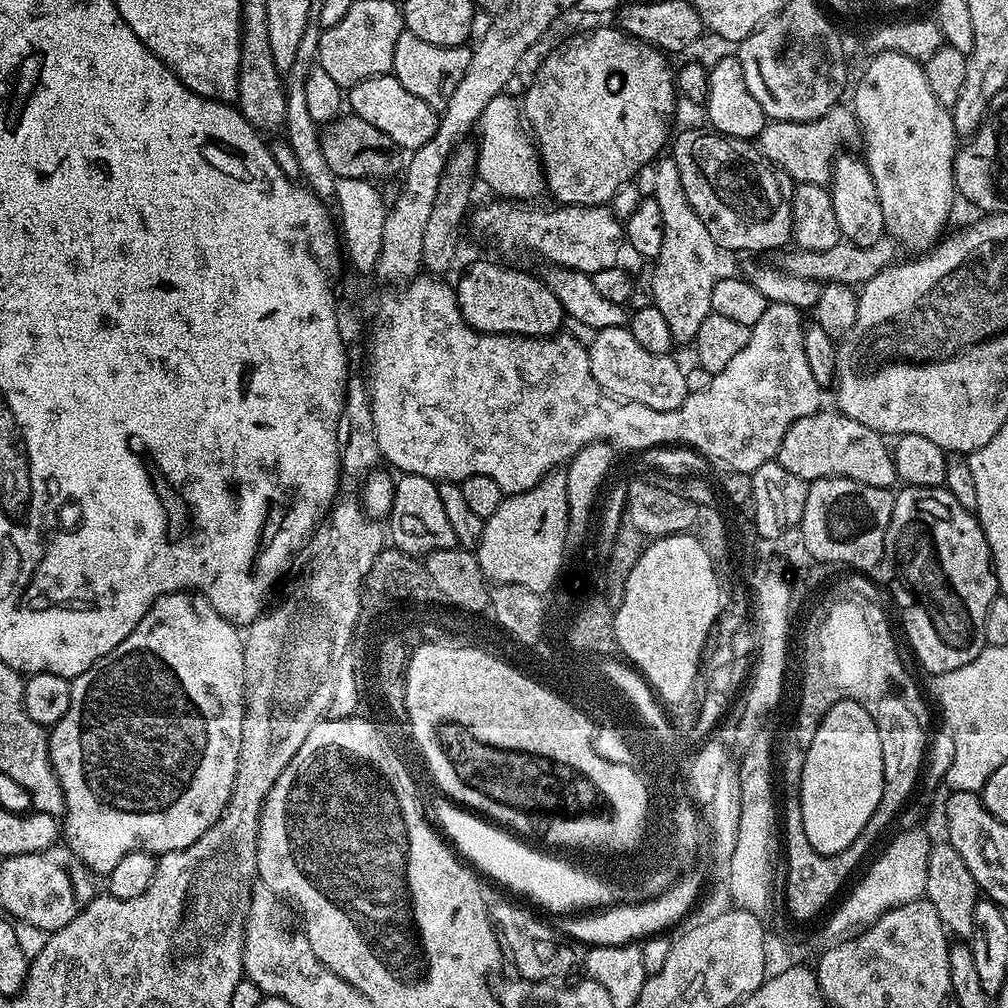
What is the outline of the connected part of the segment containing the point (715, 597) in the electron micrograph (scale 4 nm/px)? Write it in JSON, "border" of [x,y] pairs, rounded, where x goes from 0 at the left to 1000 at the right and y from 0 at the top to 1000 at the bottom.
{"border":[[[665,531],[648,535],[625,566],[617,597],[610,603],[615,638],[626,651],[634,655],[634,660],[638,660],[656,688],[667,691],[667,696],[679,689],[683,683],[688,664],[697,649],[698,639],[716,604],[715,572],[706,562],[708,556],[685,531]]]}

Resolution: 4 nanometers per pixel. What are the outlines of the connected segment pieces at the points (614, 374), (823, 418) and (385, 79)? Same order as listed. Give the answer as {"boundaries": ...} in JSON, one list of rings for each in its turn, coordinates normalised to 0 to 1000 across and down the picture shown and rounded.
{"boundaries":[[[[596,325],[587,341],[582,342],[585,367],[593,383],[616,397],[633,399],[645,403],[645,407],[669,407],[675,405],[684,388],[679,374],[680,366],[675,365],[666,352],[645,351],[629,335],[629,331],[618,325]]],[[[814,407],[800,415],[792,415],[792,419],[780,427],[780,435],[776,435],[770,459],[803,478],[815,474],[843,474],[859,482],[885,484],[891,473],[882,438],[836,409],[824,408]]],[[[388,73],[363,77],[350,87],[344,88],[343,103],[348,114],[367,121],[367,125],[375,125],[383,137],[387,137],[399,149],[411,149],[415,145],[423,145],[427,137],[431,137],[431,129],[435,129],[437,115],[434,108],[429,107],[419,97],[407,93],[399,81]]]]}

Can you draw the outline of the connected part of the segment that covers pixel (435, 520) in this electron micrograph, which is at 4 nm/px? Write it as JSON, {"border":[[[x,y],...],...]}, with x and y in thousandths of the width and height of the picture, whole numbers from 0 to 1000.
{"border":[[[401,470],[396,475],[392,477],[389,506],[383,513],[383,528],[391,543],[416,554],[431,546],[453,543],[450,526],[446,526],[446,514],[442,514],[438,494],[435,494],[434,477],[424,476],[415,470]]]}

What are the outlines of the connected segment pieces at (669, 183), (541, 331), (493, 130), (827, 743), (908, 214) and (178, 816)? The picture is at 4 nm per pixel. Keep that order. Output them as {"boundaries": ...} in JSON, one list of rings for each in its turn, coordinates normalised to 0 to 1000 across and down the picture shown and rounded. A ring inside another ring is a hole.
{"boundaries":[[[[659,158],[651,163],[653,174],[646,195],[657,208],[659,229],[657,248],[651,254],[651,267],[647,270],[646,301],[653,308],[657,308],[657,315],[661,315],[661,323],[665,323],[668,338],[672,342],[686,342],[696,319],[700,319],[700,315],[707,310],[704,292],[708,292],[708,280],[716,270],[716,250],[711,246],[708,236],[704,236],[700,224],[696,224],[696,216],[688,212],[688,204],[685,204],[685,196],[681,196],[681,188],[677,188],[677,173],[673,173],[671,160]],[[694,266],[698,267],[694,270]]],[[[476,258],[473,262],[465,264],[464,271],[456,279],[451,279],[450,285],[452,288],[452,302],[456,305],[458,315],[465,323],[475,329],[503,329],[509,333],[550,333],[561,324],[562,314],[558,304],[554,300],[554,296],[550,296],[550,292],[546,292],[546,288],[540,283],[539,277],[535,273],[527,274],[526,271],[515,270],[512,266],[499,266],[496,262],[487,262],[484,258]]],[[[497,93],[492,95],[482,105],[482,109],[474,120],[476,139],[472,148],[472,173],[478,180],[481,179],[489,187],[491,193],[503,196],[509,200],[528,200],[535,190],[541,189],[540,169],[536,161],[536,152],[530,142],[529,136],[522,130],[518,122],[518,107],[511,94]]],[[[846,699],[841,702],[836,702],[835,705],[827,704],[824,708],[819,708],[818,712],[816,712],[815,720],[813,720],[813,730],[806,731],[803,737],[803,743],[800,744],[793,786],[795,792],[796,819],[799,821],[799,827],[803,831],[806,842],[816,849],[826,849],[835,843],[839,843],[843,839],[843,835],[847,835],[847,831],[851,831],[851,827],[855,827],[855,823],[859,819],[859,815],[863,815],[867,804],[871,804],[871,796],[875,792],[876,787],[877,778],[873,774],[873,734],[869,734],[867,712],[863,708],[859,708],[859,704],[855,699]]],[[[871,52],[857,67],[853,80],[849,83],[849,96],[843,106],[849,113],[849,122],[855,128],[856,154],[861,160],[861,168],[871,185],[871,200],[875,200],[875,216],[880,233],[888,238],[901,252],[920,252],[929,245],[938,233],[940,213],[944,210],[944,197],[949,197],[946,161],[950,150],[948,126],[944,112],[923,89],[919,81],[916,63],[899,58],[890,52]]],[[[167,585],[164,591],[159,591],[151,599],[151,604],[144,606],[139,615],[129,625],[129,629],[109,649],[100,655],[95,655],[89,665],[71,675],[69,685],[69,704],[50,723],[48,743],[52,753],[52,762],[56,765],[60,779],[63,782],[64,807],[62,811],[63,836],[87,860],[92,867],[105,867],[117,859],[117,855],[130,845],[149,845],[162,847],[181,843],[208,819],[226,799],[226,793],[232,780],[232,772],[236,764],[236,748],[240,744],[240,720],[242,719],[242,632],[239,624],[225,615],[197,587],[186,585]]]]}

